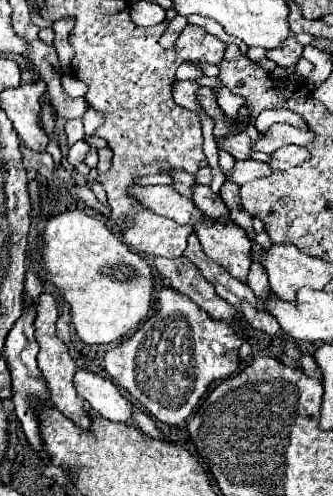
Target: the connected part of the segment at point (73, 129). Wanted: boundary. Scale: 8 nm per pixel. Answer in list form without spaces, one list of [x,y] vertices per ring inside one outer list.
[[[81,119],[68,120],[65,125],[65,134],[67,136],[67,144],[70,148],[78,140],[85,137],[84,127]]]

